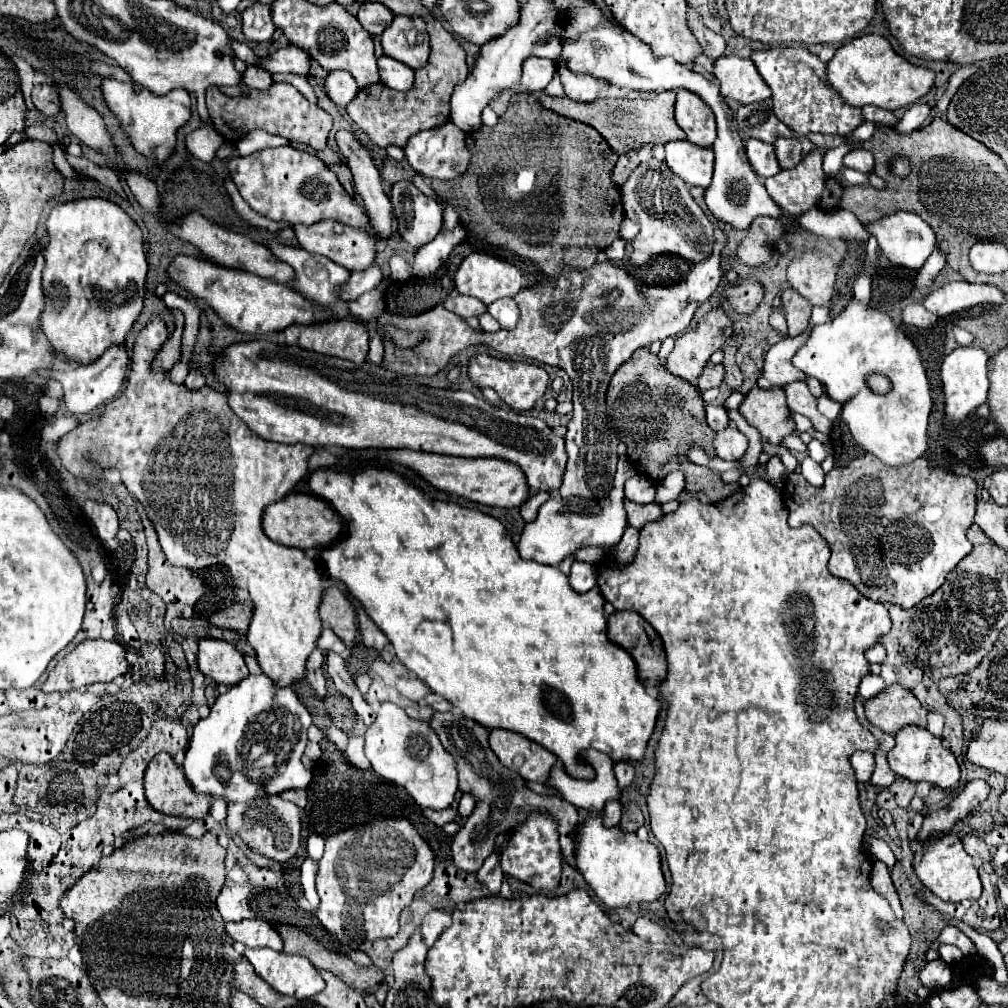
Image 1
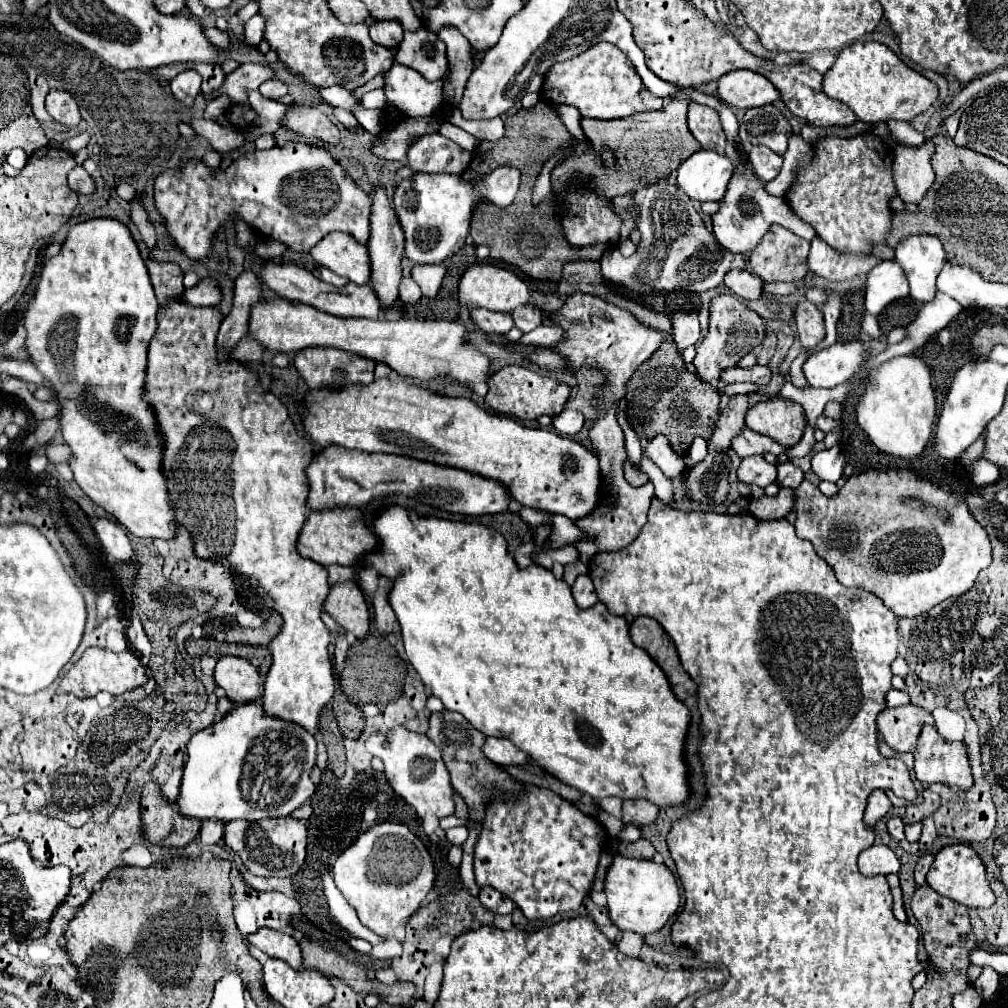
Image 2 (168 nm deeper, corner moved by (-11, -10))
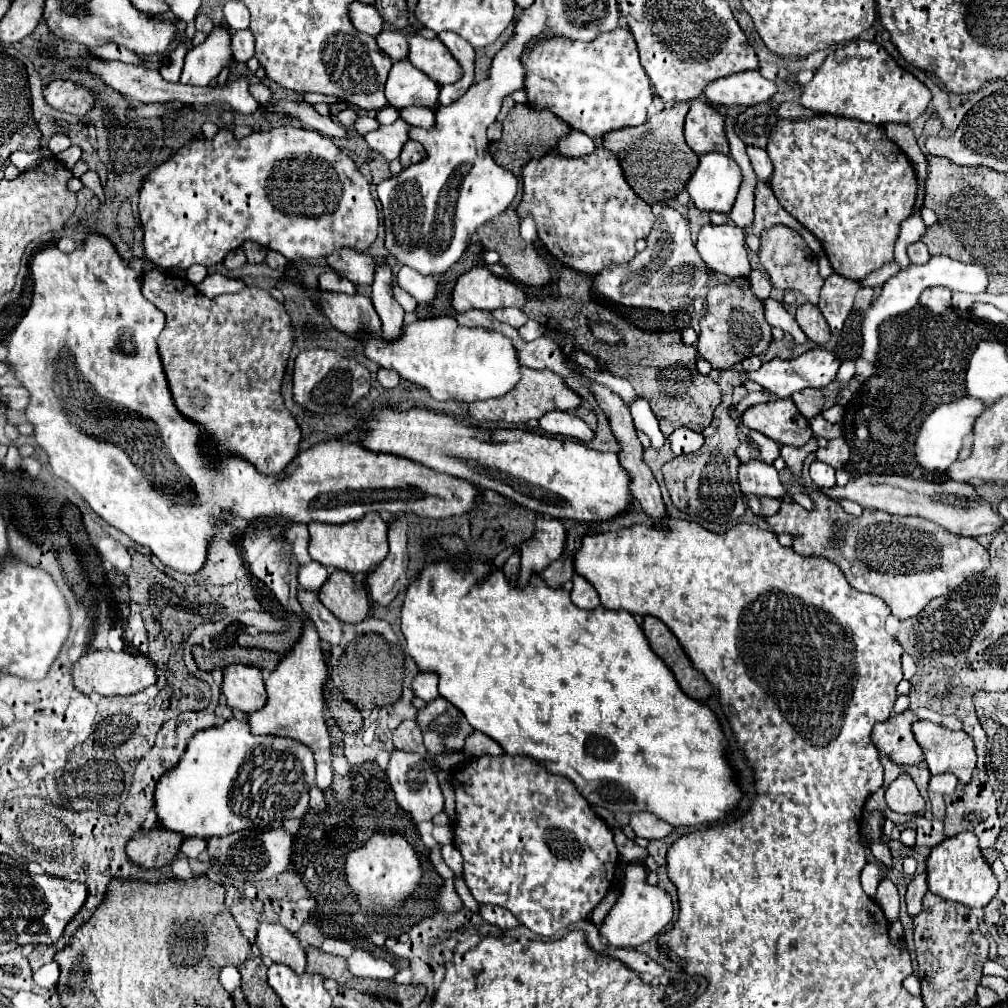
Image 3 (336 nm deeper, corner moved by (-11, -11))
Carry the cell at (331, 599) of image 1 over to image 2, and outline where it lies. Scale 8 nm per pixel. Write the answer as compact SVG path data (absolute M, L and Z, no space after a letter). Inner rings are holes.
M353 580L331 586L325 600L325 610L339 626L353 632L357 638L365 636L369 630L369 608L361 588Z

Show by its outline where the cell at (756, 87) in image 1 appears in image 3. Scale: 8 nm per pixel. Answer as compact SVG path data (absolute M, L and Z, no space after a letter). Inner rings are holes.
M741 71L713 81L705 89L705 97L715 105L757 105L769 101L777 93L777 85L759 71Z

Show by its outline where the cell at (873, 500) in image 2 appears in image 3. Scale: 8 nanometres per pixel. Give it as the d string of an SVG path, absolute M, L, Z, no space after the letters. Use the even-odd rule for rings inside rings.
M805 491L813 499L813 509L807 511L799 503L783 503L779 513L773 519L765 519L767 525L773 527L775 533L791 533L795 537L793 549L801 553L803 557L809 555L821 555L835 565L841 567L843 575L847 577L849 585L855 587L857 591L863 593L873 593L883 597L883 601L889 605L891 613L899 619L915 617L919 611L935 597L949 595L953 589L957 589L965 579L985 573L989 569L989 551L977 543L977 539L971 537L959 537L943 527L921 519L921 517L901 517L901 515L889 515L879 509L863 509L861 517L847 515L839 505L837 505L837 519L819 519L819 493L815 491Z

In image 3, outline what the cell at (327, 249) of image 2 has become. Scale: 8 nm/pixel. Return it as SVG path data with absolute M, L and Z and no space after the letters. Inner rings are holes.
M341 249L341 253L331 253L327 263L335 273L341 273L341 277L347 277L357 287L373 283L375 261L371 255L353 253L353 249Z

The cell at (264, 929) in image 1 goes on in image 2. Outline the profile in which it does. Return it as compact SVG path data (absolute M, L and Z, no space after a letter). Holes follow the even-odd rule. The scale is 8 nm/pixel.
M261 928L259 932L247 936L247 942L257 946L269 958L281 958L295 970L301 968L301 948L299 948L297 940L279 930Z

